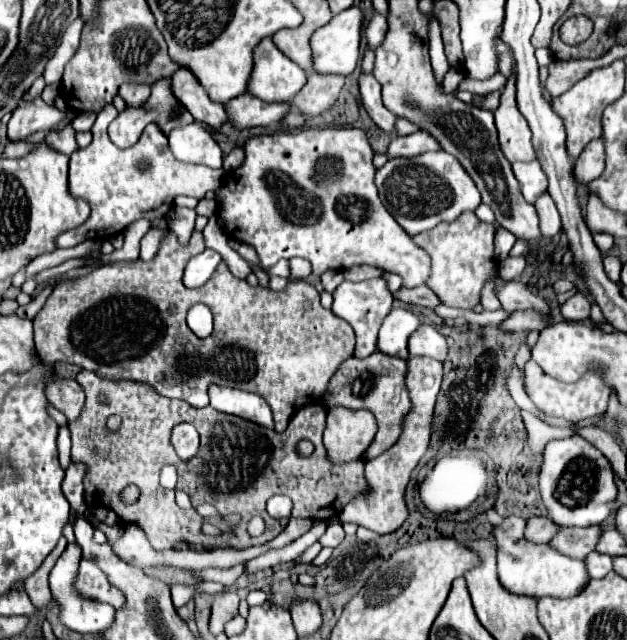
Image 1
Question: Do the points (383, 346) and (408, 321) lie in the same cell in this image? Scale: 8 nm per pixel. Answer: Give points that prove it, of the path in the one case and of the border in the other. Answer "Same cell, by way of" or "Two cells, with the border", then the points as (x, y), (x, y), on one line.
Same cell, by way of (397, 339)

